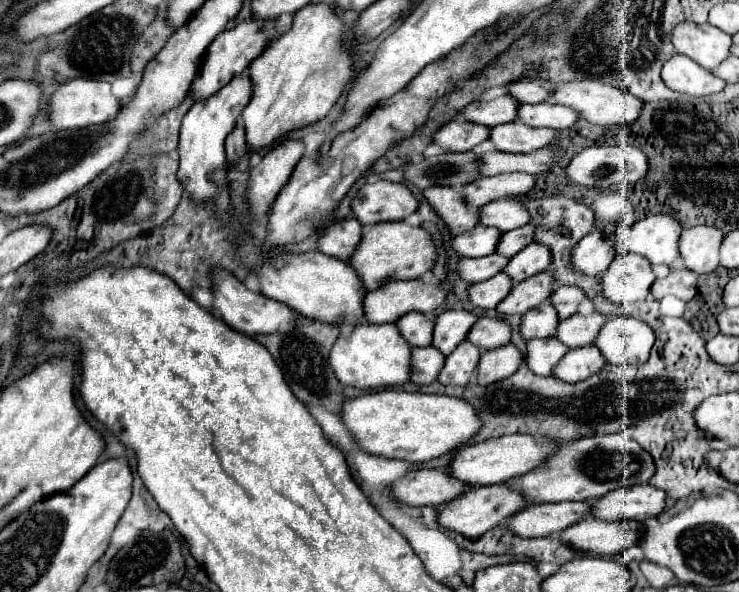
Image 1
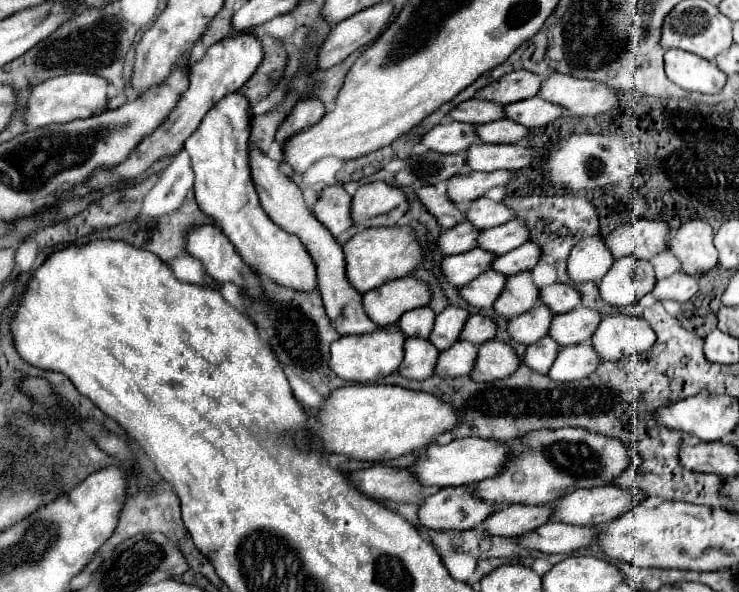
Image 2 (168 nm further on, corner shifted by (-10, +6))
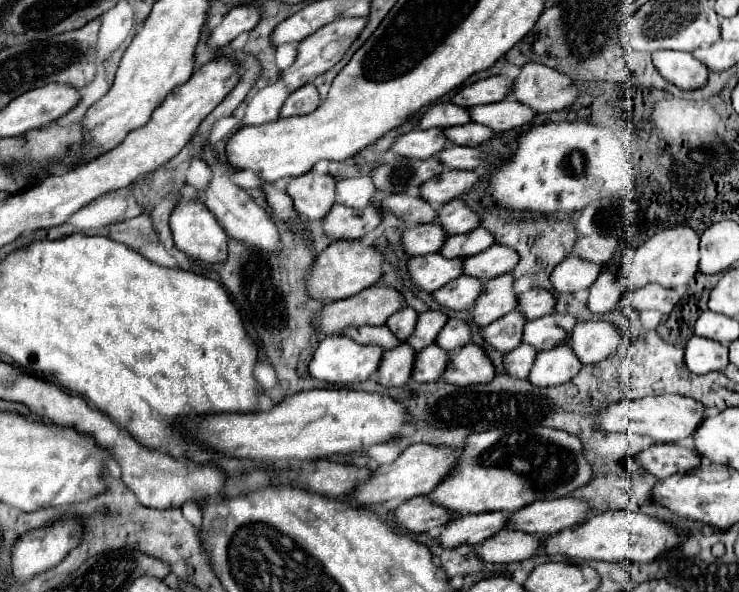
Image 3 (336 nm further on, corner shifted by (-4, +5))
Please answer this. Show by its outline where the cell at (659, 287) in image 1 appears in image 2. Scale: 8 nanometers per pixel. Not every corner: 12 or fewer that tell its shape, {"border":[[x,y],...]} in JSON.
{"border":[[676,272],[656,282],[652,294],[690,300],[698,292],[698,280]]}

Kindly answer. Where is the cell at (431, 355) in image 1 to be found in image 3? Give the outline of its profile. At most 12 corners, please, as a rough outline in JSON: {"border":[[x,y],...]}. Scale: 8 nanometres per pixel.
{"border":[[402,343],[386,351],[376,371],[384,387],[410,381],[416,351]]}

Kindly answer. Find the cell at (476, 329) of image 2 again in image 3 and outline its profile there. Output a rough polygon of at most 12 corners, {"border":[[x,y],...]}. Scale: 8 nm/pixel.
{"border":[[448,319],[436,345],[448,353],[470,341],[460,319]]}

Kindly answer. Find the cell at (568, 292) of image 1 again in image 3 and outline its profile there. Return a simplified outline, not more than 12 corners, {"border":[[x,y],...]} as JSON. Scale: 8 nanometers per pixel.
{"border":[[546,289],[518,295],[518,309],[526,319],[554,311],[554,297]]}

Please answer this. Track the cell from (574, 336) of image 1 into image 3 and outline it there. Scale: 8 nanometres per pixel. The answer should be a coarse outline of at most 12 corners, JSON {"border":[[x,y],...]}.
{"border":[[548,313],[526,321],[522,343],[536,351],[560,345],[570,337],[572,315]]}

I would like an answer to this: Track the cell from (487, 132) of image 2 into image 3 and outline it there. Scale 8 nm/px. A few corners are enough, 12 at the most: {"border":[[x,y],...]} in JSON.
{"border":[[478,123],[448,127],[446,139],[454,145],[480,145],[492,131]]}

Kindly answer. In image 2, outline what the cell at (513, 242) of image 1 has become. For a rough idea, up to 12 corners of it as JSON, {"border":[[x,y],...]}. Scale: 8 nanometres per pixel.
{"border":[[524,220],[480,232],[478,246],[506,254],[528,242]]}

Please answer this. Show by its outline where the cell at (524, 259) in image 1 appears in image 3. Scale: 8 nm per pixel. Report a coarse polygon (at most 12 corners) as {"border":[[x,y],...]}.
{"border":[[494,243],[466,257],[462,271],[486,281],[510,273],[518,253]]}

